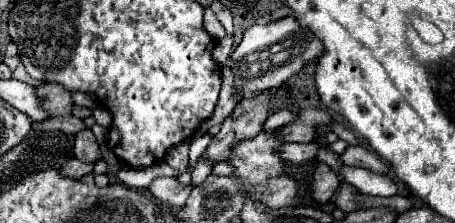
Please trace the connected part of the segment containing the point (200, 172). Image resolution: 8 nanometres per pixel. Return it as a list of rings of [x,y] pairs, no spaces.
[[[200,159],[198,165],[192,169],[192,185],[194,185],[194,187],[200,185],[200,183],[210,175],[210,173],[212,173],[212,165],[210,165],[208,161]]]

